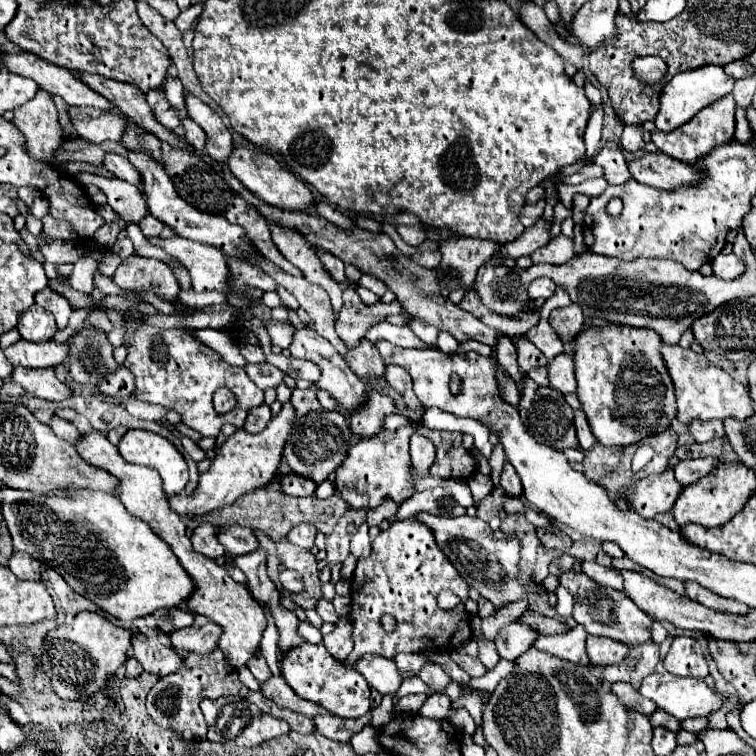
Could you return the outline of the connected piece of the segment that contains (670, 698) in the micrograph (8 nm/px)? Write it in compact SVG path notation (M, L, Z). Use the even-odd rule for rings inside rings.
M653 673L647 675L639 687L639 693L651 701L657 703L659 709L675 715L679 721L689 719L689 717L699 717L699 715L711 715L719 711L725 703L725 695L719 693L717 689L709 687L703 679L693 679L693 677L677 677L671 673Z

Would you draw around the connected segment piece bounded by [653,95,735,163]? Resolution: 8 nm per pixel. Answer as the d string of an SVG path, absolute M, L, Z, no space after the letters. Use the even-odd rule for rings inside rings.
M729 95L717 101L717 105L709 105L709 109L701 109L701 113L693 117L693 121L687 121L685 125L681 125L681 129L675 129L673 133L661 133L659 129L655 129L653 143L657 145L659 151L671 155L673 159L695 163L701 157L705 157L713 147L729 143L733 139L733 129L735 129L735 99L733 95Z

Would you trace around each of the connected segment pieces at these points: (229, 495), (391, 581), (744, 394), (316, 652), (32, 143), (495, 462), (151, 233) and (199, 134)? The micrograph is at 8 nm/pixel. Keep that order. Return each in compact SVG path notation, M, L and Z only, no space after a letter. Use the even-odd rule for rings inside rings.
M285 403L281 413L269 421L269 425L265 427L263 433L251 435L251 433L245 433L243 429L239 429L235 435L225 439L223 445L217 447L217 455L211 461L211 467L205 473L201 473L201 481L199 481L199 487L195 489L195 493L193 495L173 495L171 509L183 517L205 515L209 511L221 509L221 507L237 501L247 491L253 491L257 487L271 483L277 473L279 461L283 455L283 447L285 447L293 421L295 421L295 411L293 411L291 403Z
M405 519L405 521L395 521L387 531L381 531L373 541L371 541L371 555L361 557L357 561L357 569L353 573L353 583L351 583L351 619L353 619L353 639L355 639L355 649L349 653L345 659L347 667L353 667L357 659L363 655L381 655L387 659L393 659L397 653L407 651L407 653L417 653L421 649L455 649L459 647L465 639L471 637L471 623L469 617L465 615L463 609L453 609L451 613L441 611L437 607L437 593L443 589L451 589L457 593L461 599L459 607L465 607L465 601L469 599L469 585L461 579L457 569L449 563L445 553L441 553L437 541L433 541L433 531L427 525L421 525L417 519ZM383 613L391 613L397 619L397 629L393 633L385 633L379 619Z
M661 345L661 357L665 361L665 367L669 369L669 377L675 387L677 395L677 419L681 423L689 423L693 419L709 421L709 419L739 419L745 421L755 413L753 401L749 397L749 391L745 385L735 381L729 373L713 365L709 359L705 359L703 353L695 353L691 347L683 349L679 345Z
M303 643L301 647L287 651L281 659L281 673L299 697L325 707L333 715L363 717L371 711L371 705L369 705L371 689L369 689L369 683L365 681L365 677L361 677L361 673L357 673L357 669L347 669L321 643L319 645Z
M39 89L31 101L17 107L13 113L13 125L23 133L27 153L35 161L57 165L55 153L65 143L65 135L59 125L53 95Z
M497 443L493 447L493 453L489 457L489 465L491 465L491 479L495 483L495 489L499 489L499 477L501 477L501 471L503 471L503 465L507 463L507 457L505 457L505 451L501 447L501 443Z
M143 217L139 221L139 227L141 227L145 237L159 237L159 233L163 231L165 225L161 225L161 221L157 221L155 217Z
M189 117L183 121L183 129L185 129L185 139L187 139L187 143L189 143L191 147L203 151L203 149L205 149L205 131L203 131L193 119L189 119Z

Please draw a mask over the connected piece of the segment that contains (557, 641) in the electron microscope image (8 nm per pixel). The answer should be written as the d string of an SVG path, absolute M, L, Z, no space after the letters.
M577 625L575 629L561 633L561 635L547 635L547 639L537 639L535 647L539 649L547 649L549 653L569 659L571 663L583 663L589 665L587 653L585 653L585 639L587 633L585 629L581 629L581 625Z

